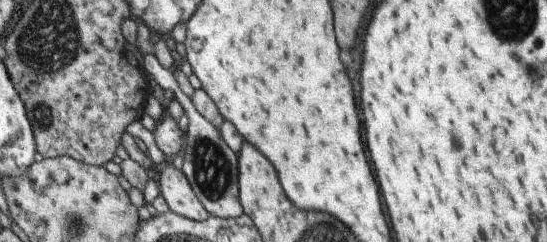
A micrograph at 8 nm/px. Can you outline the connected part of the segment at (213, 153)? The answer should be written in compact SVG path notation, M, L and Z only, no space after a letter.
M151 54L143 56L142 69L146 74L150 75L160 88L163 90L171 90L175 99L180 103L184 115L188 117L184 145L181 149L182 165L180 165L180 172L184 175L186 181L188 181L188 186L192 189L192 193L194 193L198 202L210 216L233 219L243 215L238 200L237 155L222 141L220 134L218 134L218 129L216 129L212 123L208 123L208 121L194 109L191 99L180 91L171 72L164 69L164 67L158 63L156 57Z

